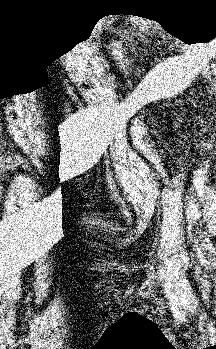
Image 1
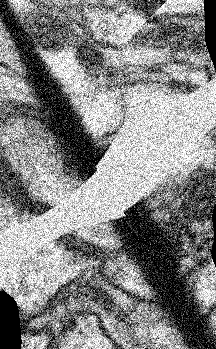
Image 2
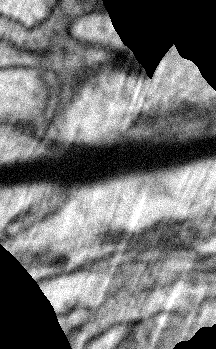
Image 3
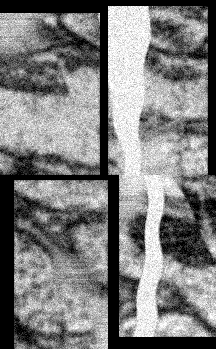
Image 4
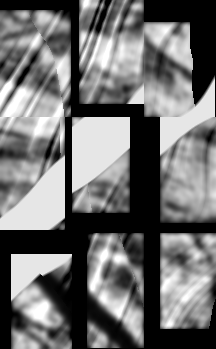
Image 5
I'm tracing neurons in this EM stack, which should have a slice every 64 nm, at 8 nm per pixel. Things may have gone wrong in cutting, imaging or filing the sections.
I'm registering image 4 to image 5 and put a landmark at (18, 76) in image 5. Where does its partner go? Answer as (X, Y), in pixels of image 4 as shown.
(51, 94)

